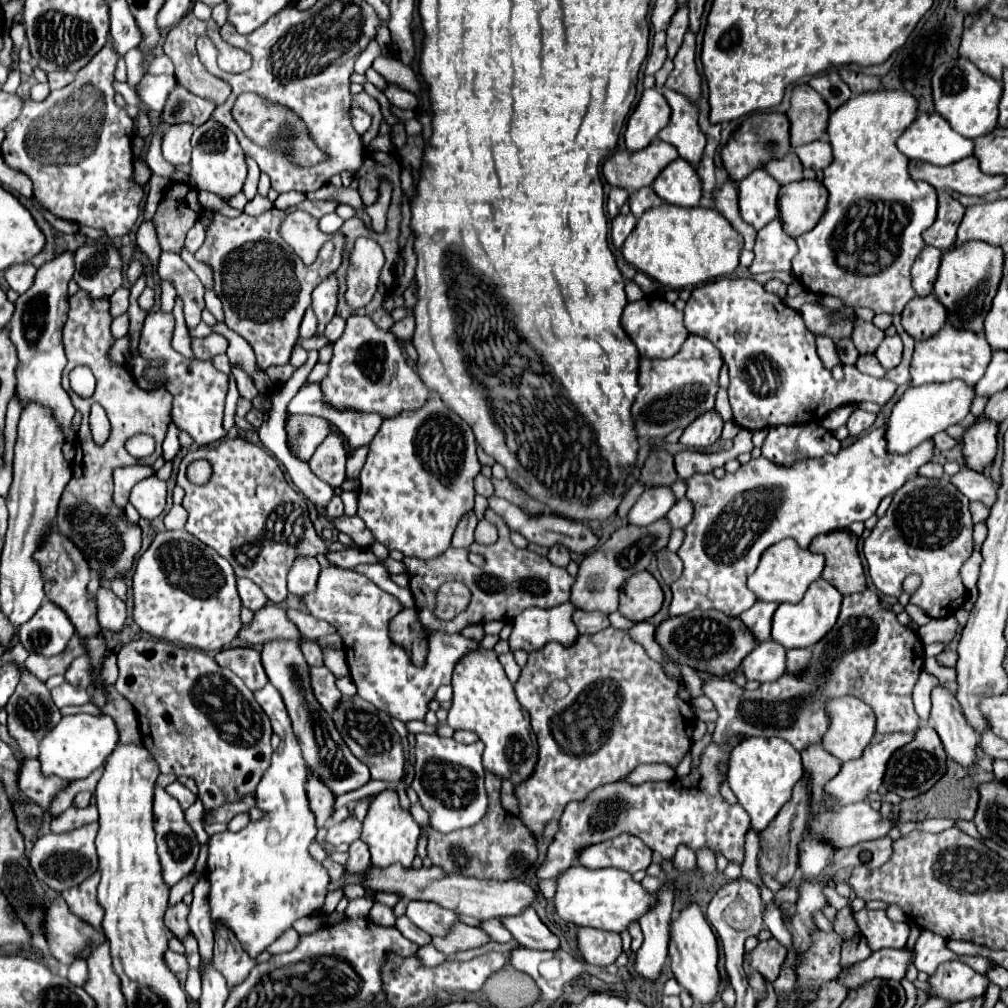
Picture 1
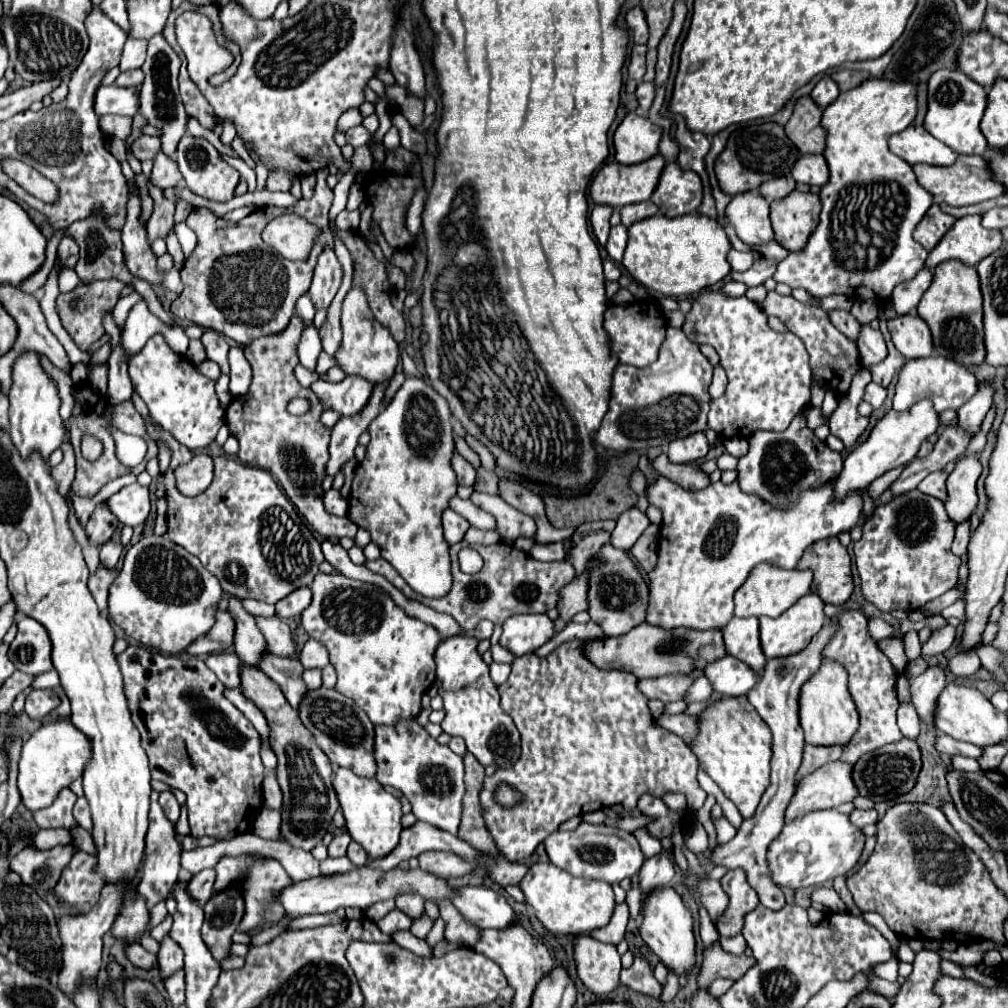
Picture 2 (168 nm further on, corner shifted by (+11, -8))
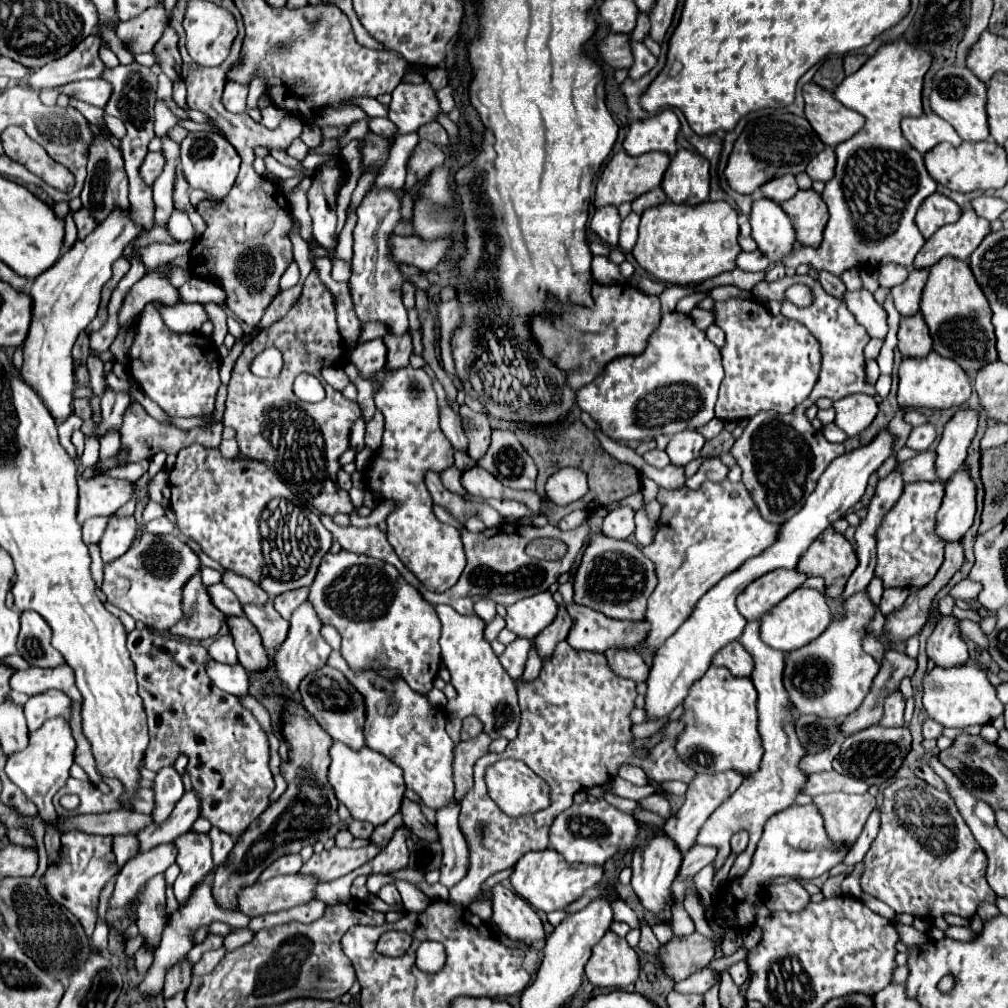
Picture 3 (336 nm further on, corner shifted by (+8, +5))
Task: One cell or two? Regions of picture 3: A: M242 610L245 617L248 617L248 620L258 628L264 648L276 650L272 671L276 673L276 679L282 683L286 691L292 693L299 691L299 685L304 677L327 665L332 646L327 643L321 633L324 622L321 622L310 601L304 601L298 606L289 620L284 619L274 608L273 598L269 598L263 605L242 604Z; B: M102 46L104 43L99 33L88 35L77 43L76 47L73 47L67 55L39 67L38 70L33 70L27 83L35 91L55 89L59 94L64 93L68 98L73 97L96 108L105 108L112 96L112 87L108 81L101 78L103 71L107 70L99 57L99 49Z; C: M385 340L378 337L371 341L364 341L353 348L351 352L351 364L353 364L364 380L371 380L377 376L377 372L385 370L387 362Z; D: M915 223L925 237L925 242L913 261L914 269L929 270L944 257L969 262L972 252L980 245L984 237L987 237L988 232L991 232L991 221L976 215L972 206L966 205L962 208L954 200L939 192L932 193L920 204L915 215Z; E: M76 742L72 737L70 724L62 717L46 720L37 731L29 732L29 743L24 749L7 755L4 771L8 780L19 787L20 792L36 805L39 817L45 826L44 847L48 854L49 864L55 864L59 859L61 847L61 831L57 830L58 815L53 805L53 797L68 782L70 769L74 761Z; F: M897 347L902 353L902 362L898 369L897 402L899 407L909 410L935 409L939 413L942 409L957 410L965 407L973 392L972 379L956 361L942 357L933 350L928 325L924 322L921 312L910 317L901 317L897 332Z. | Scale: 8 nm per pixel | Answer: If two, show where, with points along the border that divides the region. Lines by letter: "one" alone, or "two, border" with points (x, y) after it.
A: two, border (289, 620), (287, 634), (275, 649)
B: two, border (100, 78), (73, 80), (54, 88)
C: one
D: two, border (963, 208), (961, 214), (954, 222), (944, 224), (925, 240)
E: one
F: two, border (932, 349), (922, 357), (903, 358)

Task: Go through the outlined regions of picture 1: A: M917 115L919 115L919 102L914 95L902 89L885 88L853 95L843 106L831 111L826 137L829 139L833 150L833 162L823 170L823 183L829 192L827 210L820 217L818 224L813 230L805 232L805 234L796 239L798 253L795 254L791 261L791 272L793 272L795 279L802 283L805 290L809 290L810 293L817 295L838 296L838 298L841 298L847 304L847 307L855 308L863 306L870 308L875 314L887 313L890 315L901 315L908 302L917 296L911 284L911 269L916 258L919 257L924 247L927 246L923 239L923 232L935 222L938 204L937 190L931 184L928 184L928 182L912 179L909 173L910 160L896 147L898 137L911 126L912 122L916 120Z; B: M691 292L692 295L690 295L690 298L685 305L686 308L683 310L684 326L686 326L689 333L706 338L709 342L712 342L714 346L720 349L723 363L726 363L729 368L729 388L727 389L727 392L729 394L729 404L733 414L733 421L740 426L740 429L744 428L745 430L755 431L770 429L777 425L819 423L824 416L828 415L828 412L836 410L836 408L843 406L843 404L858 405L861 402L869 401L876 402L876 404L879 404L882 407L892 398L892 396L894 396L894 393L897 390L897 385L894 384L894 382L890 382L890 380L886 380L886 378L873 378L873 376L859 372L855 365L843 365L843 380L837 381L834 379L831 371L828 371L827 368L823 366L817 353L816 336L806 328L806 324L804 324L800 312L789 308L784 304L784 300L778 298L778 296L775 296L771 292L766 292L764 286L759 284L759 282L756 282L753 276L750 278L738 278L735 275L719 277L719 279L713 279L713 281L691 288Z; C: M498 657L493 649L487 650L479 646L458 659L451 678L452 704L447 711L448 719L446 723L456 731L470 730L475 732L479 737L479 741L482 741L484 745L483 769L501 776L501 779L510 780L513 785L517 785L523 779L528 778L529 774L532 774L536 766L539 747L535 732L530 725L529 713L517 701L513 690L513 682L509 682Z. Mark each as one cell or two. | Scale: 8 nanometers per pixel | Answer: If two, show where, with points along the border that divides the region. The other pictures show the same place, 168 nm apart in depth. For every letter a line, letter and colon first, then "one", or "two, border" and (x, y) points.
A: one
B: one
C: one

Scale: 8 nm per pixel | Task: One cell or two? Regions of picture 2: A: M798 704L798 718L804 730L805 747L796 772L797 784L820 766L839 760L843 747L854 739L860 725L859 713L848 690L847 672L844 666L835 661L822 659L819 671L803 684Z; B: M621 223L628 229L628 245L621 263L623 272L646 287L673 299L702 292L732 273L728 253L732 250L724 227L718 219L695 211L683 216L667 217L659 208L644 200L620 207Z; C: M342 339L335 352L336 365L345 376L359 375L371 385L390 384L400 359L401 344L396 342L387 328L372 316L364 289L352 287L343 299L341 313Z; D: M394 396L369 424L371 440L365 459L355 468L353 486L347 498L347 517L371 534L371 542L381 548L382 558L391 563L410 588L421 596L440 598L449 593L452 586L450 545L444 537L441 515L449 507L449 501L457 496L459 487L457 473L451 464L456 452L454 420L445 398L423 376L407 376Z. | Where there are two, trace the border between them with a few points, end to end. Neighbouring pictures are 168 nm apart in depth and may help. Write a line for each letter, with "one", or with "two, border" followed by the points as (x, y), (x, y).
A: two, border (805, 743), (813, 745), (840, 745), (842, 747)
B: two, border (659, 213), (635, 221), (628, 229)
C: one
D: one

